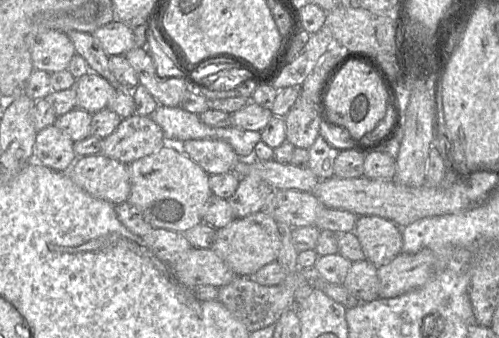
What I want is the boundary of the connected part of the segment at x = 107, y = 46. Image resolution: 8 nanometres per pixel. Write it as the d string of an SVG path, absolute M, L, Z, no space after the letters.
M112 21L99 27L92 35L107 55L124 55L137 47L133 29L122 22Z

